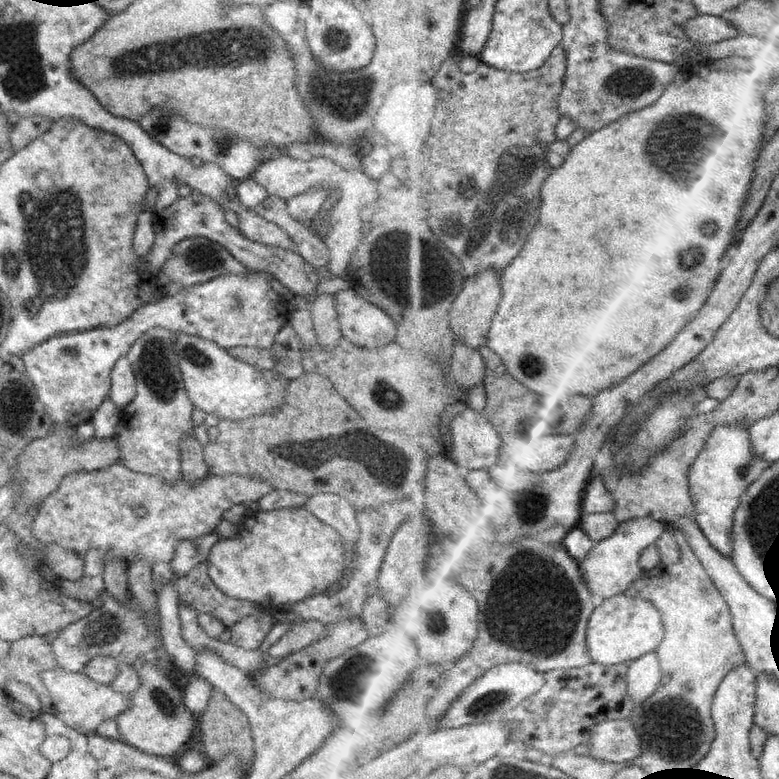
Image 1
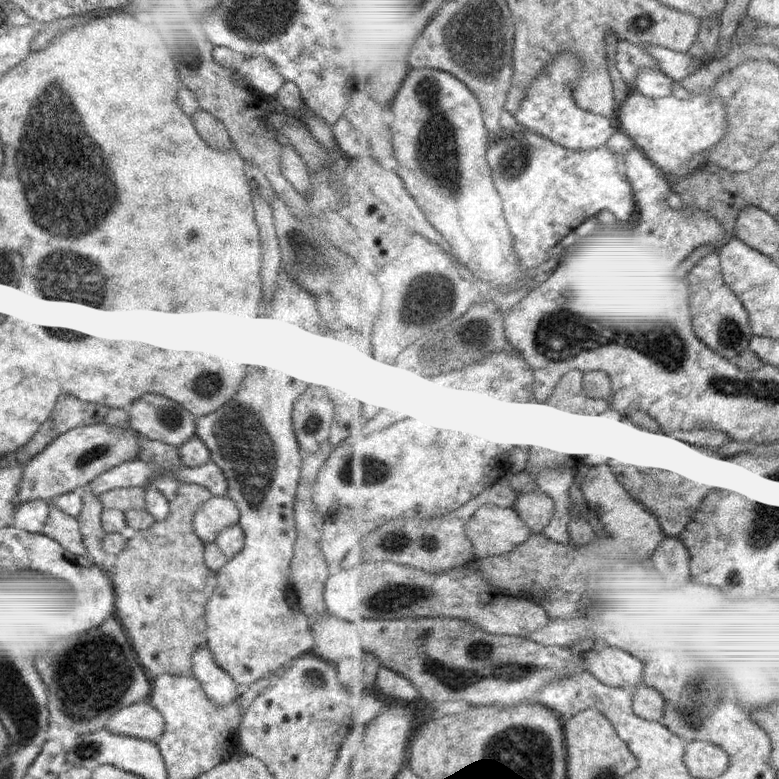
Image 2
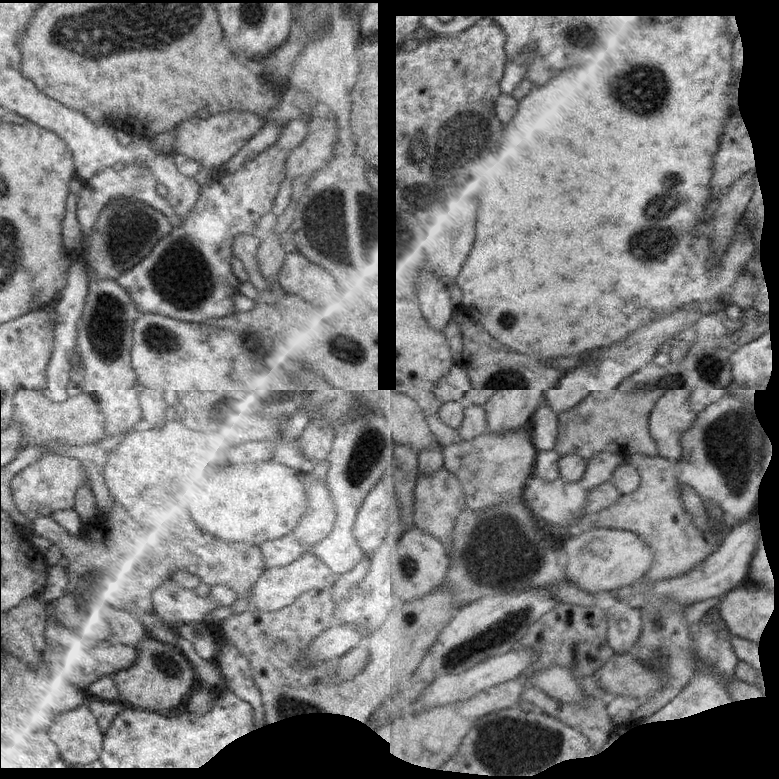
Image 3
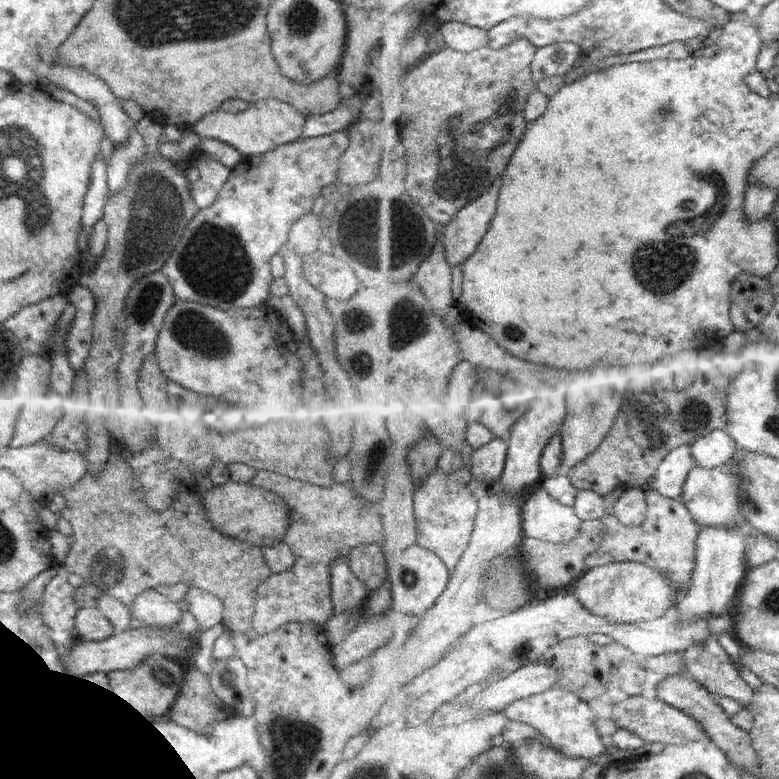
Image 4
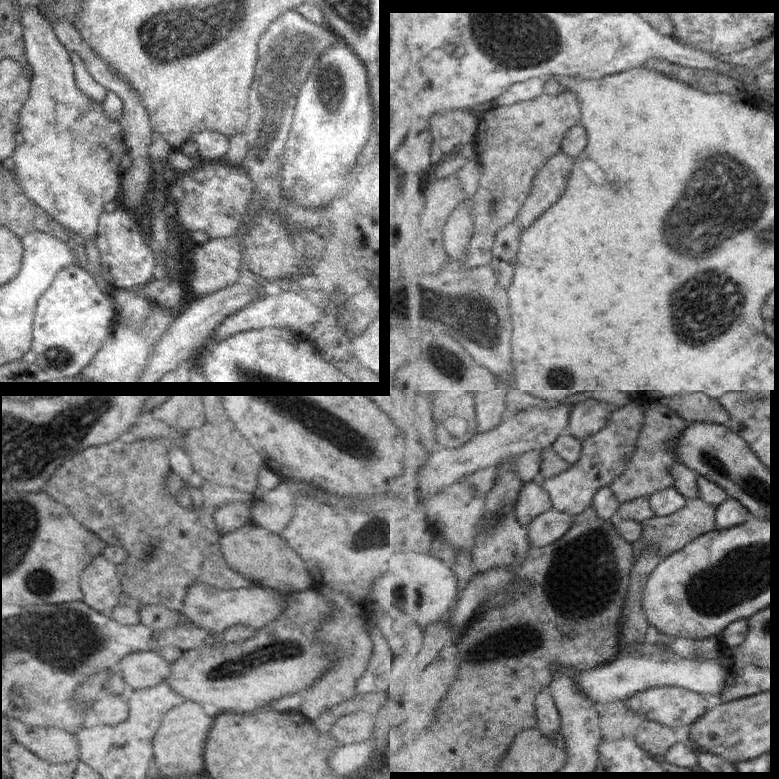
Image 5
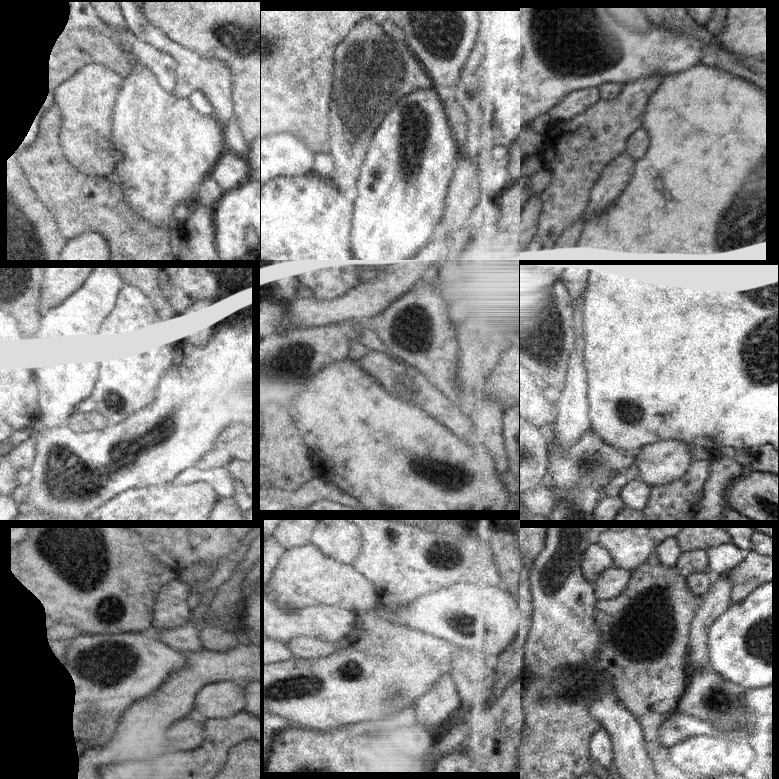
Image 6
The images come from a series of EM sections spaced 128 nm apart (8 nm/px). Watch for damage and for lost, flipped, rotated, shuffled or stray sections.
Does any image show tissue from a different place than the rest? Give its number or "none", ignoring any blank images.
none

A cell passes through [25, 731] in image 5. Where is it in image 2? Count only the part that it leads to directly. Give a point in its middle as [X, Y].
[703, 760]

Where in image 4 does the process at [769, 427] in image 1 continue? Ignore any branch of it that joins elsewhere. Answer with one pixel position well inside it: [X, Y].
[718, 451]

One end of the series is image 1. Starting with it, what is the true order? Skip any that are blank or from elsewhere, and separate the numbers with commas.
1, 3, 4, 5, 6, 2

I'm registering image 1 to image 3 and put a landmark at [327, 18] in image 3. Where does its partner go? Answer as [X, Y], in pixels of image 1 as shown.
[406, 60]

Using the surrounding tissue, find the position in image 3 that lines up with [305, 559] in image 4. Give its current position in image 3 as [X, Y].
[307, 540]

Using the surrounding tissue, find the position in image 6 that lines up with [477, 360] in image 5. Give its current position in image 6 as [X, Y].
[544, 386]

